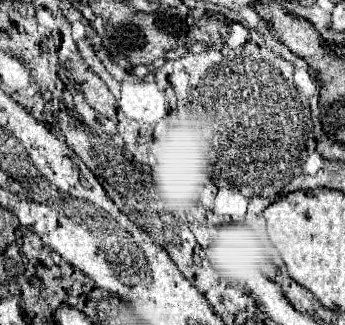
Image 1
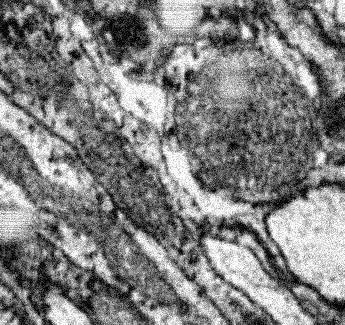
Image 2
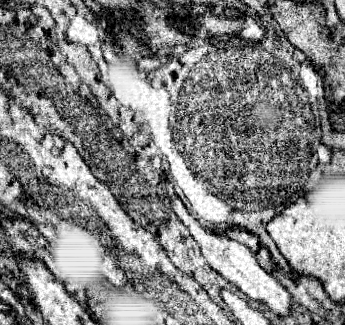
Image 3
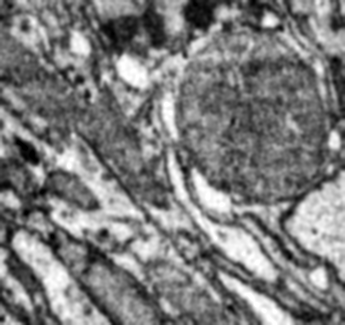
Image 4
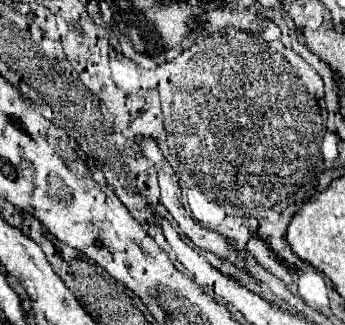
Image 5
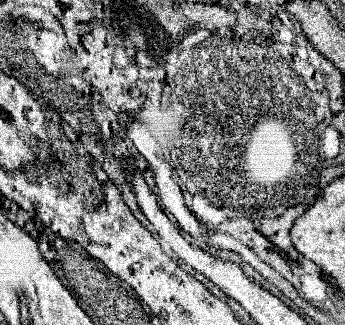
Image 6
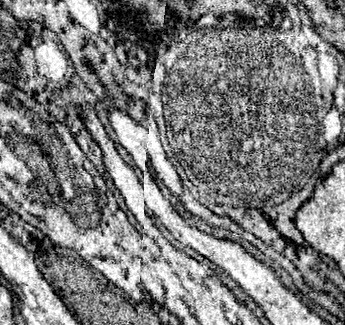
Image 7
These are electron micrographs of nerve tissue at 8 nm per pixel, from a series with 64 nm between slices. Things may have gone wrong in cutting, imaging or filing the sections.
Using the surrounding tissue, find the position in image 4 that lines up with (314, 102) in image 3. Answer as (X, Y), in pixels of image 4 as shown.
(321, 91)

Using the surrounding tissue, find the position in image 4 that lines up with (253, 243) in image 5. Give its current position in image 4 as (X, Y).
(260, 232)

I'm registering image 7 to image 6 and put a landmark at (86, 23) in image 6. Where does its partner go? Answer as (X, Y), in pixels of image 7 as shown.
(85, 36)

